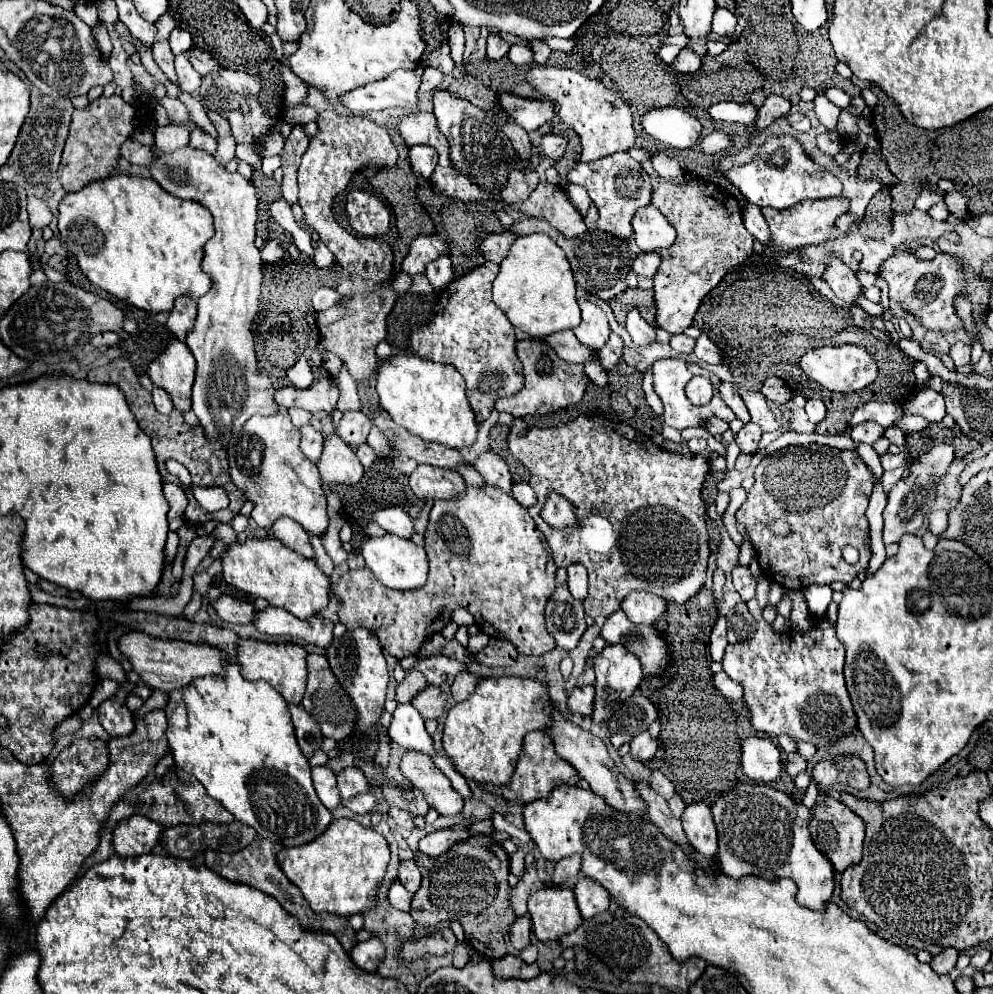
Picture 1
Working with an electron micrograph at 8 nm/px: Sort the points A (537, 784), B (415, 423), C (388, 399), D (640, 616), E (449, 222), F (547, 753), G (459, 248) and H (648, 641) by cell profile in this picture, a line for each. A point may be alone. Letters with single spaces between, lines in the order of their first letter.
A F
B C
D
E G
H

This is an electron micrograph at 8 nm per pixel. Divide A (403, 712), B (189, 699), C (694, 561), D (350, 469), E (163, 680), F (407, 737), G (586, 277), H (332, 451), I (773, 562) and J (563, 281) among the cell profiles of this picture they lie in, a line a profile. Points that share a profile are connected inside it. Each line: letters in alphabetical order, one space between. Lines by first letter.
A F
B
C
D H
E
G
I
J

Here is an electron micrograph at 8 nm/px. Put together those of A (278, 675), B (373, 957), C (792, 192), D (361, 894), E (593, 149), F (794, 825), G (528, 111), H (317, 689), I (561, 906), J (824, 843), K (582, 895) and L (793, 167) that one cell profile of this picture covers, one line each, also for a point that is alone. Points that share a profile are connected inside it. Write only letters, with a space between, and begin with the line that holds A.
A
B
C L
D
E
F
G
H
I
J
K

